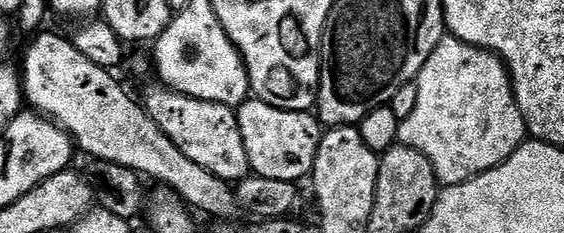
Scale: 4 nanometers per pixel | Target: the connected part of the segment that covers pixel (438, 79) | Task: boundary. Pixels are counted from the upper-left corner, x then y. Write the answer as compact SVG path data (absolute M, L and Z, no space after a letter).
M447 35L424 62L417 81L416 110L401 121L397 143L420 150L432 162L439 185L463 184L500 166L527 139L526 120L514 97L514 85L500 56Z

